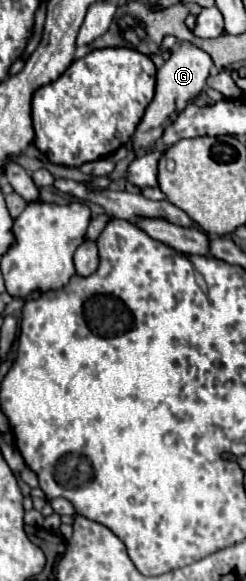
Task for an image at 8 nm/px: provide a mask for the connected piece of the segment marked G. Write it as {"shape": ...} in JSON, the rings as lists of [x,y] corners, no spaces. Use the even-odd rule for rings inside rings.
{"shape":[[[179,41],[179,45],[175,49],[171,49],[171,55],[165,61],[165,65],[157,71],[155,97],[149,103],[149,107],[147,107],[147,111],[145,111],[137,131],[133,135],[133,145],[135,147],[149,147],[155,139],[159,139],[163,129],[169,123],[173,123],[173,119],[177,119],[177,115],[181,113],[181,107],[185,107],[185,103],[189,99],[193,99],[195,95],[199,95],[203,91],[211,69],[213,69],[213,59],[209,53],[195,47],[193,43]]]}

